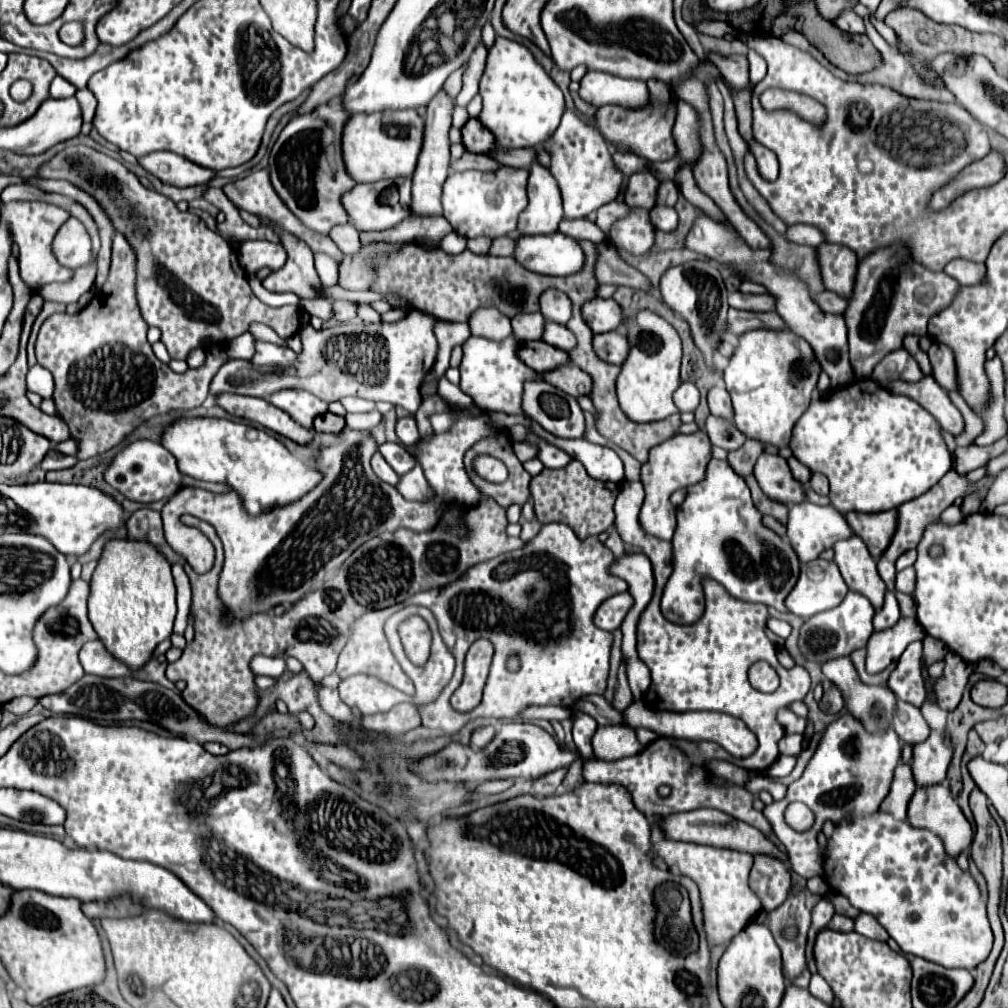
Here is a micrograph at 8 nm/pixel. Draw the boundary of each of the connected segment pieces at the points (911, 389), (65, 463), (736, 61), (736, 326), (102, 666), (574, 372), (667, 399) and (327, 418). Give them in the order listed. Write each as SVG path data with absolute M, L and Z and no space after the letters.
M932 375L924 376L917 383L897 379L897 381L891 381L887 387L893 393L911 395L911 399L915 399L919 405L927 407L927 411L931 411L931 415L939 419L941 427L951 435L959 435L963 431L963 417L959 409L951 403L947 391L933 379Z
M49 449L49 453L45 455L45 459L41 461L41 469L45 471L57 471L57 469L69 469L77 463L75 457L71 455L63 455L57 449Z
M711 55L711 63L715 67L719 67L721 77L729 85L729 89L733 89L735 93L747 89L749 79L747 79L747 59L745 57L741 57L741 55L729 55L729 57Z
M729 309L727 333L743 335L743 331L751 331L755 327L785 327L785 323L783 323L783 319L775 311L755 313L755 311Z
M89 641L81 647L79 653L81 665L85 669L85 673L89 675L97 675L97 677L125 677L131 675L127 671L127 667L119 665L117 659L111 659L105 655L101 641Z
M567 363L567 367L559 367L559 371L545 373L545 381L557 385L557 389L565 391L575 399L591 393L591 377L573 363Z
M639 311L633 317L633 325L629 325L627 319L625 325L619 327L619 331L621 329L627 329L631 343L631 355L627 357L627 363L623 363L621 373L617 377L619 405L623 407L627 417L631 417L637 423L651 423L679 413L679 409L673 403L673 393L681 385L681 339L677 331L653 311Z
M327 413L327 415L321 415L315 419L315 431L319 431L319 433L339 433L343 429L345 429L345 417Z

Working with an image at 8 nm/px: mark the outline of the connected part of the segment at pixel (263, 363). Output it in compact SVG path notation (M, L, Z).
M255 343L257 353L253 355L251 363L257 367L275 367L275 369L287 369L293 367L297 361L297 353L291 351L289 347L279 347L273 343Z

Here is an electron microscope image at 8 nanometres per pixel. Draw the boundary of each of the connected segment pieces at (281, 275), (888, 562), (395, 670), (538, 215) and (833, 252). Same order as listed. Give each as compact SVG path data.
M281 235L281 243L287 247L289 259L263 281L263 287L269 291L291 291L301 299L327 299L307 243L291 239L291 235Z
M951 469L935 487L931 487L931 491L923 493L923 495L917 497L917 499L911 499L911 501L903 503L903 507L897 507L897 515L899 515L899 517L897 517L897 531L895 531L895 535L893 535L893 541L891 541L889 549L883 553L883 557L881 557L877 563L878 573L889 591L895 591L895 559L897 559L903 551L917 547L917 543L919 543L919 539L921 539L921 535L923 535L927 523L933 523L949 505L953 505L953 501L955 501L957 497L965 497L965 495L969 495L969 493L973 493L973 491L985 489L991 481L993 481L993 477L985 477L985 479L981 479L979 483L969 485L963 475L959 475L957 471Z
M393 605L393 607L387 607L387 609L379 609L379 611L367 611L365 615L361 615L357 621L351 623L351 635L349 635L347 645L343 647L343 651L339 655L339 663L337 663L337 671L335 671L341 679L345 679L349 675L355 675L355 673L367 673L367 675L375 675L375 677L383 679L385 683L393 685L395 689L399 689L407 695L415 693L415 687L413 687L411 679L403 673L401 665L397 663L395 655L391 653L387 637L383 633L385 619L391 613L395 613L397 609L401 609L401 605Z
M541 163L531 165L527 195L529 205L521 215L519 231L523 235L545 235L555 231L563 219L563 205L557 179L551 175L549 167Z
M823 243L819 245L819 259L827 259L827 289L851 299L857 275L855 251L845 245Z

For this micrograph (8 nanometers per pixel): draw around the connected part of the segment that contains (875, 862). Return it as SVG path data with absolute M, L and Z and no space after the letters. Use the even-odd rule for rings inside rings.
M875 811L839 823L823 849L823 879L829 883L829 889L845 895L853 907L873 915L889 937L897 941L903 953L969 971L991 953L993 933L987 919L987 903L977 881L969 871L963 871L951 855L947 855L943 841L935 833L917 829L907 821L897 821L891 813Z

